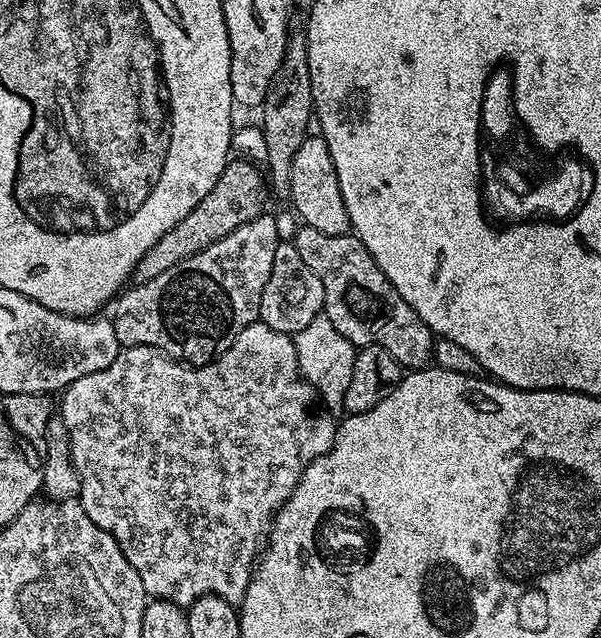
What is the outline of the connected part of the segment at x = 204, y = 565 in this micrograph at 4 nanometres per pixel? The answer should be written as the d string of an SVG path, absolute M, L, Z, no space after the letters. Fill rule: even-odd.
M261 321L248 325L248 329L241 331L240 337L232 341L232 345L222 356L203 367L192 367L179 360L169 359L155 347L122 347L116 361L112 361L108 369L100 369L100 373L88 373L88 377L80 377L80 381L72 381L72 385L61 392L60 399L60 417L68 429L72 461L78 474L77 498L84 513L88 513L88 517L92 517L92 521L96 521L100 529L112 533L128 565L132 565L132 569L140 573L140 581L144 581L147 596L167 599L169 603L175 603L183 609L205 595L219 595L224 597L224 601L241 604L246 586L259 562L270 524L296 489L304 469L308 469L313 459L328 453L328 449L334 444L336 430L335 416L318 396L317 389L298 370L293 338Z

